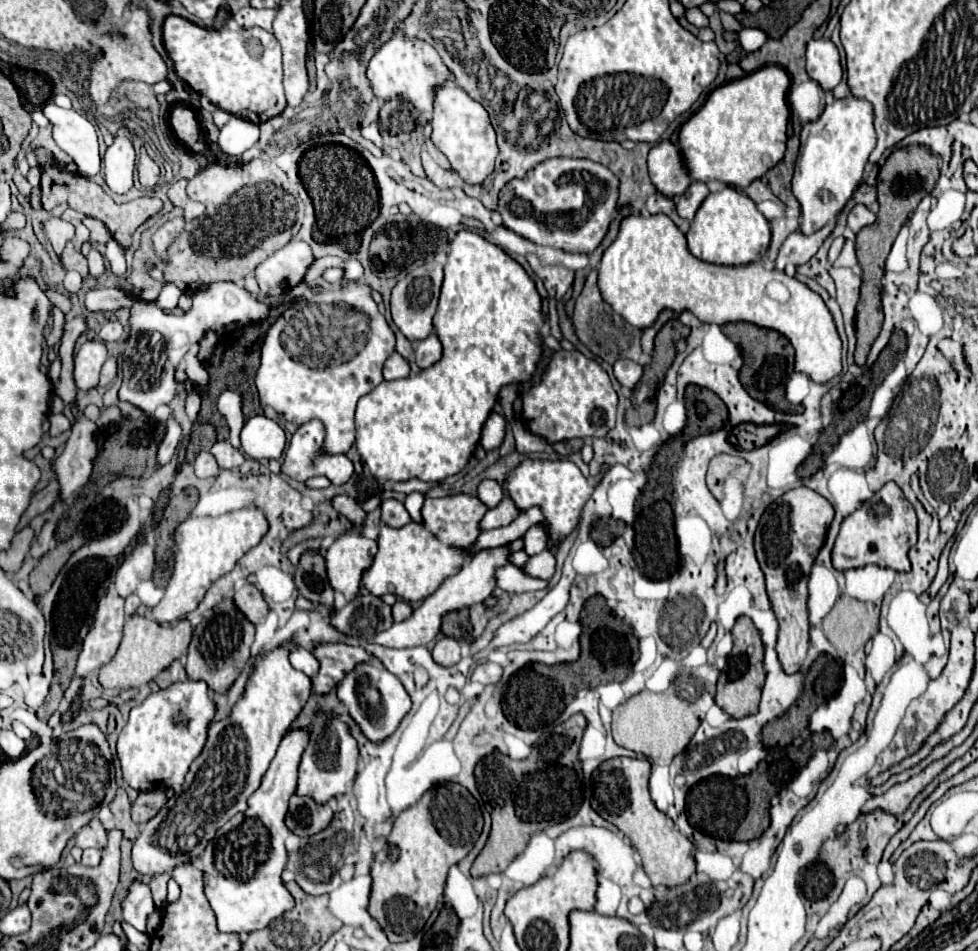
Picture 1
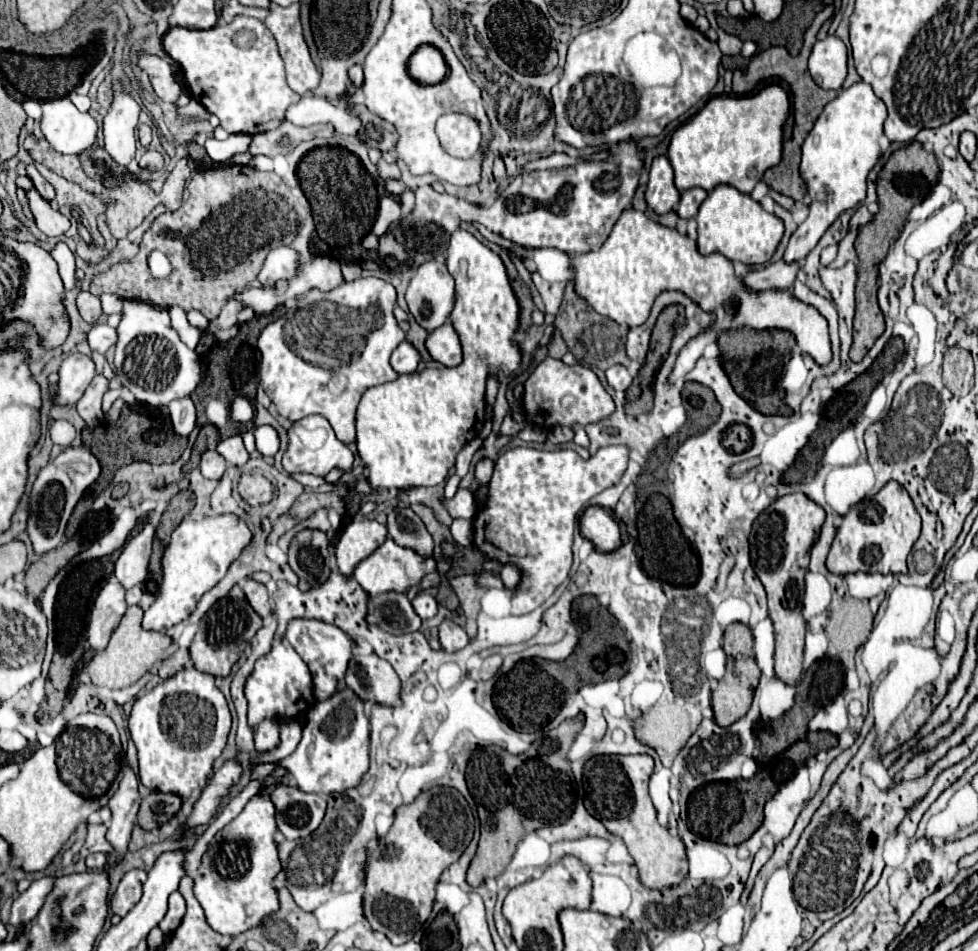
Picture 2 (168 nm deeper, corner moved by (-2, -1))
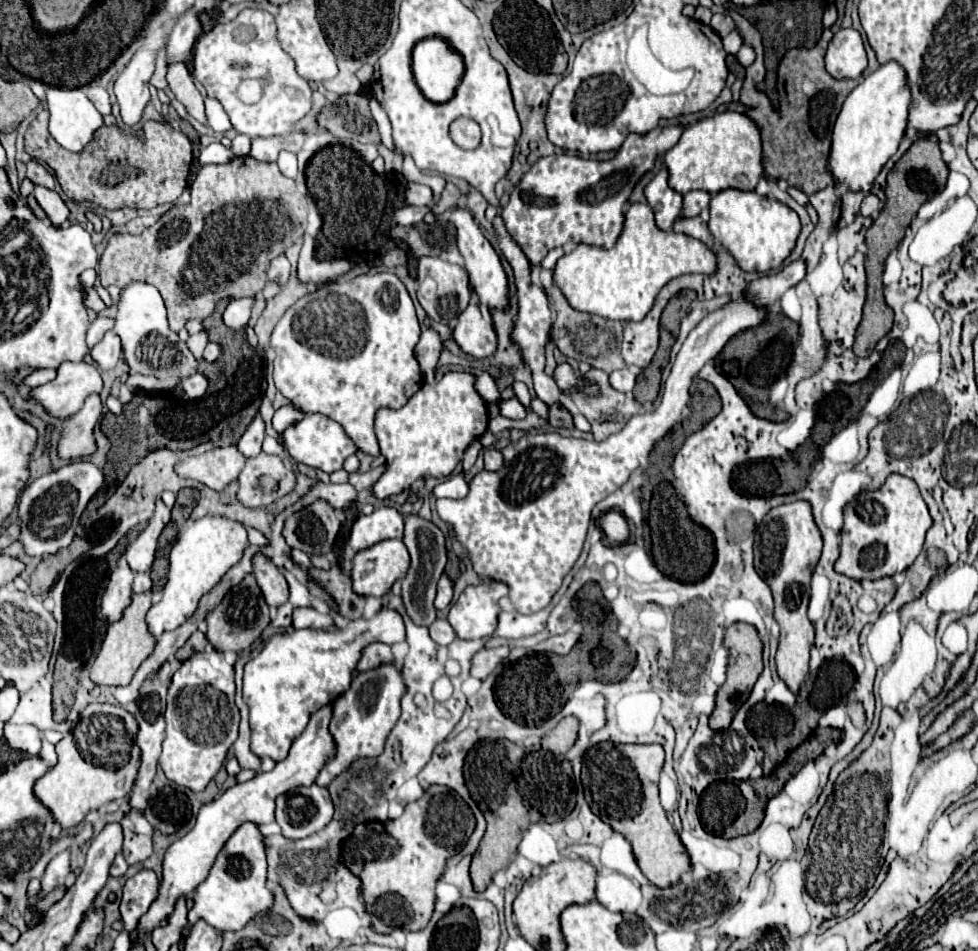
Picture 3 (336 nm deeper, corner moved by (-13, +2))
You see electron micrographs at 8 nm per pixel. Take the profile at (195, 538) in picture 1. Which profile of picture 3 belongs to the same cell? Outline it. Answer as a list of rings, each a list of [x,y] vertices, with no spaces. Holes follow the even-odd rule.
[[[211,515],[197,519],[189,527],[185,527],[169,553],[171,567],[167,585],[163,589],[163,599],[155,603],[147,613],[149,631],[155,637],[159,637],[161,633],[183,625],[197,609],[199,599],[207,591],[211,591],[219,583],[219,579],[243,557],[245,547],[247,547],[247,529],[241,523],[231,521],[227,517]]]

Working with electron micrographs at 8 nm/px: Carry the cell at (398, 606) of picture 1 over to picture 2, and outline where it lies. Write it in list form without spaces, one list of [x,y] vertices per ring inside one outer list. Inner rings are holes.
[[[428,592],[418,594],[418,596],[412,600],[412,606],[414,606],[416,614],[418,614],[422,620],[432,618],[432,616],[436,616],[436,612],[438,612],[438,602],[436,602],[436,598],[434,598],[432,594],[428,594]]]

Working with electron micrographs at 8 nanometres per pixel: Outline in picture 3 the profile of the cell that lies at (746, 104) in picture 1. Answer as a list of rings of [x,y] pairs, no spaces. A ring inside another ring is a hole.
[[[723,111],[685,129],[677,145],[663,155],[663,161],[671,173],[669,185],[681,195],[693,189],[709,193],[717,193],[729,187],[753,191],[765,173],[761,129],[747,113]]]

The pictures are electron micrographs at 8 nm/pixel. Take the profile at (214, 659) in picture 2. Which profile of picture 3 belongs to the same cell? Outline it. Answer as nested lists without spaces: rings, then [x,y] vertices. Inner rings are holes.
[[[247,575],[239,585],[235,585],[225,597],[223,601],[209,613],[207,617],[207,639],[209,643],[225,653],[225,651],[235,651],[241,653],[245,649],[251,647],[253,641],[257,641],[257,637],[263,633],[263,629],[269,625],[269,607],[261,595],[259,585],[255,583],[253,575]]]

